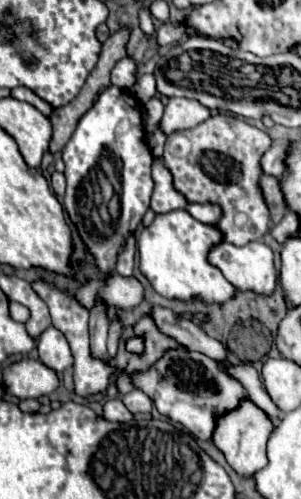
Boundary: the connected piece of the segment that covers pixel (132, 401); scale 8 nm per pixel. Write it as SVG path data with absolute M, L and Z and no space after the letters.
M134 390L134 392L128 392L122 396L122 402L124 406L132 412L132 414L138 414L138 412L150 412L152 410L152 400L140 392L140 390Z

